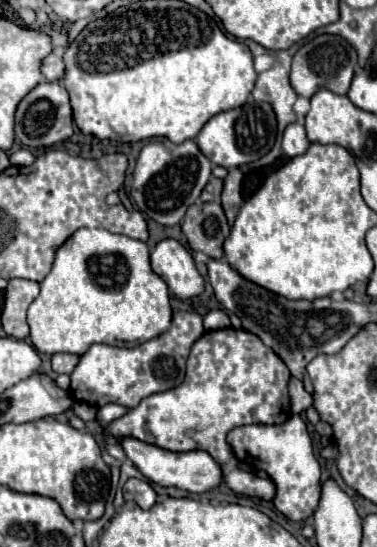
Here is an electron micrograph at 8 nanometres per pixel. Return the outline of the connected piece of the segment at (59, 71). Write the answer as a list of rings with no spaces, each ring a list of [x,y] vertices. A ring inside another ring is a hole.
[[[54,53],[46,55],[46,57],[42,59],[40,71],[42,71],[42,75],[44,75],[46,81],[56,81],[56,79],[60,81],[62,75],[64,75],[64,61],[62,61],[62,57],[58,57],[58,55],[54,55]]]

